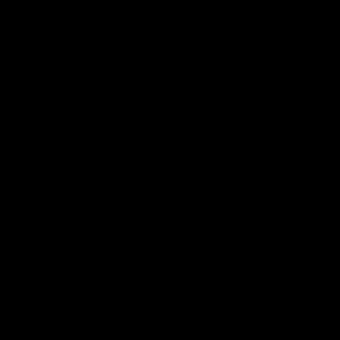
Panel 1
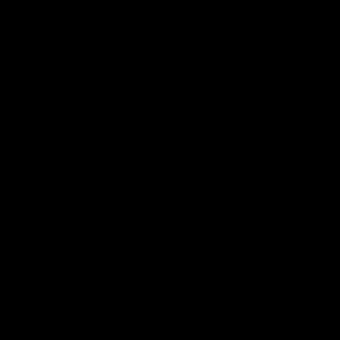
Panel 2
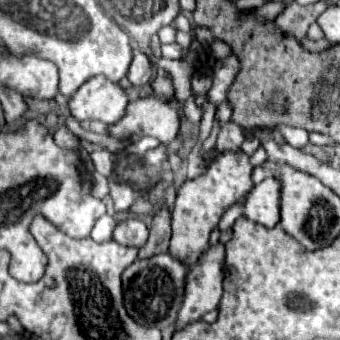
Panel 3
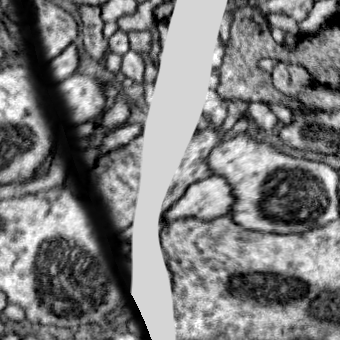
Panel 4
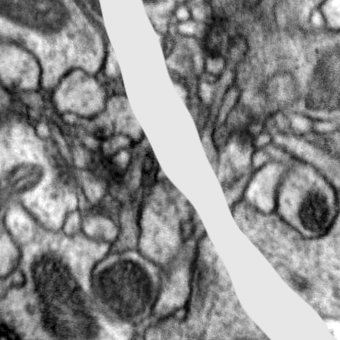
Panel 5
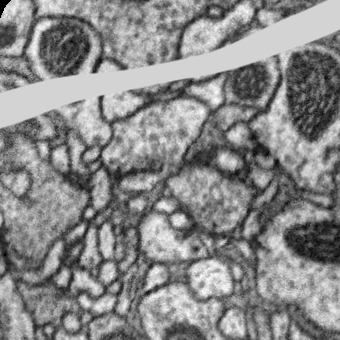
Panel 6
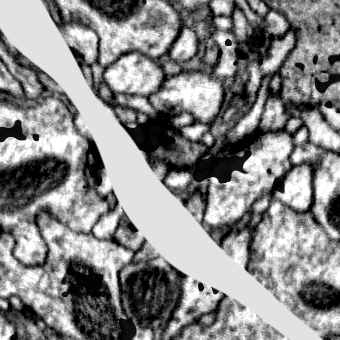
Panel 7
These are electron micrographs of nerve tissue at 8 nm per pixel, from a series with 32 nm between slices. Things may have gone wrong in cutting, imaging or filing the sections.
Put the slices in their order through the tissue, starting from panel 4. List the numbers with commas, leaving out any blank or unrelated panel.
4, 6, 7, 3, 5

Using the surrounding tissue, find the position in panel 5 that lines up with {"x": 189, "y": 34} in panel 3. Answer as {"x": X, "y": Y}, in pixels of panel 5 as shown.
{"x": 204, "y": 11}

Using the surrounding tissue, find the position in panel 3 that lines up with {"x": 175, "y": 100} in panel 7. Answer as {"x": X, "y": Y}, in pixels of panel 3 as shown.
{"x": 136, "y": 124}

